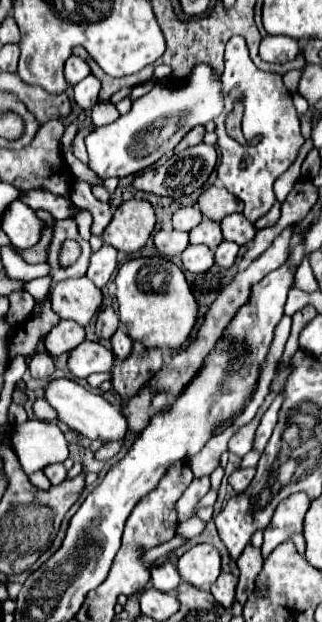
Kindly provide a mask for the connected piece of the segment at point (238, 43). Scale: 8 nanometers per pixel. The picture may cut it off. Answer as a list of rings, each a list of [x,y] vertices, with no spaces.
[[[241,35],[231,37],[225,47],[225,71],[223,71],[223,93],[225,93],[225,109],[233,109],[235,103],[243,105],[243,133],[245,137],[261,137],[257,145],[243,147],[235,139],[231,139],[225,131],[225,117],[215,119],[215,133],[219,137],[219,153],[221,161],[217,167],[219,179],[229,193],[245,203],[243,215],[255,223],[263,217],[275,203],[273,183],[281,177],[297,159],[299,147],[305,143],[299,119],[295,113],[295,105],[291,93],[283,85],[283,77],[279,73],[261,71],[249,57],[247,43]]]

